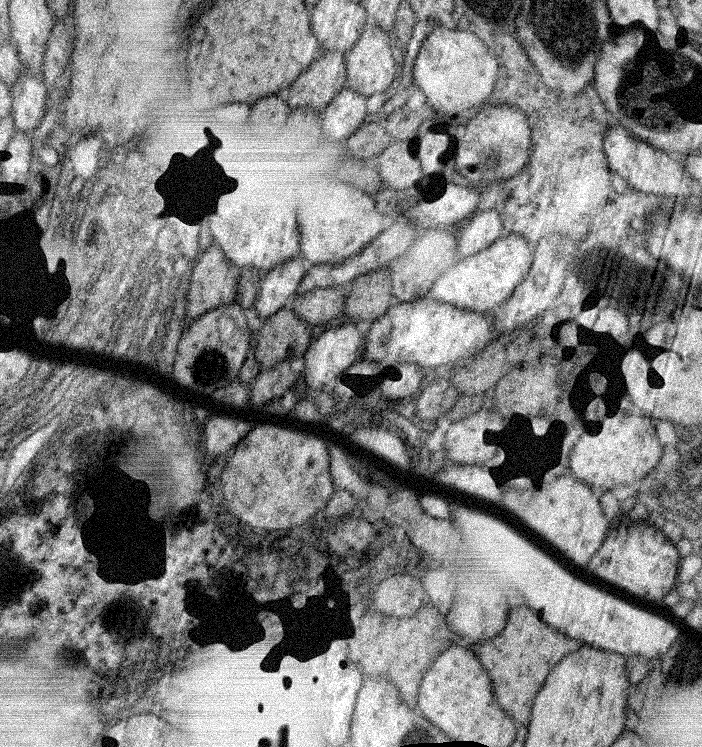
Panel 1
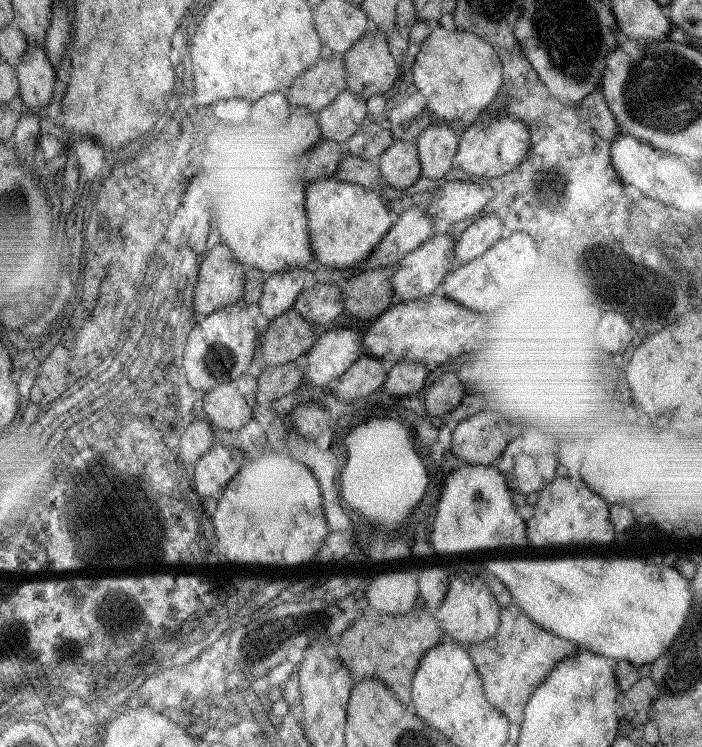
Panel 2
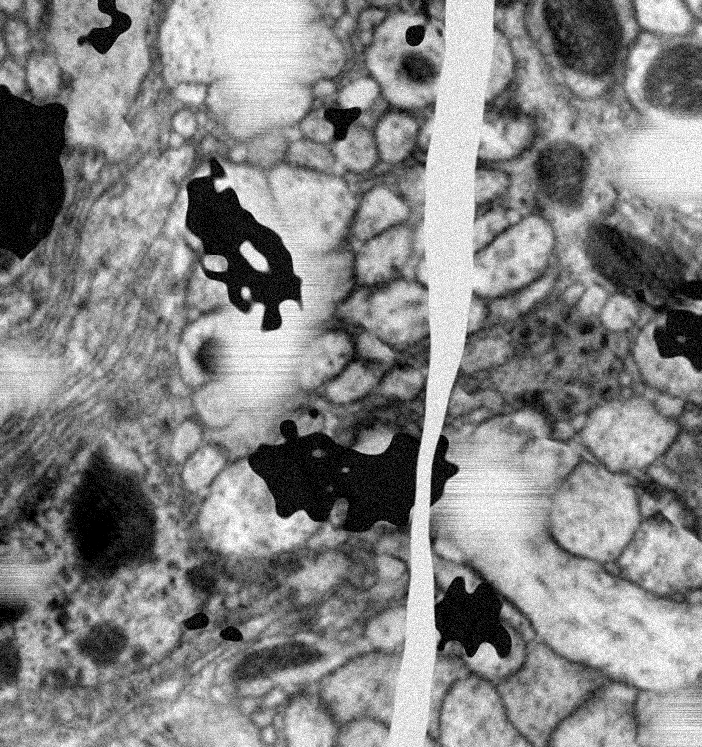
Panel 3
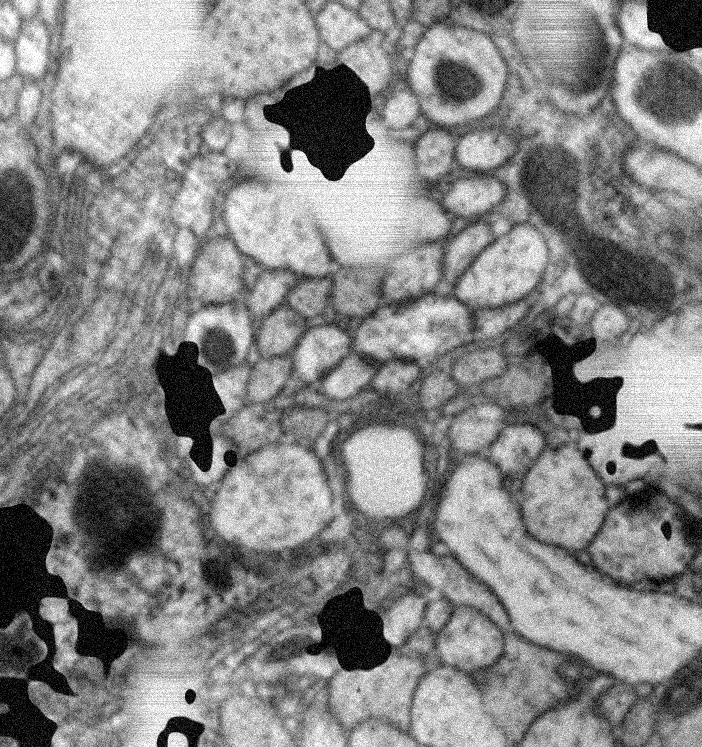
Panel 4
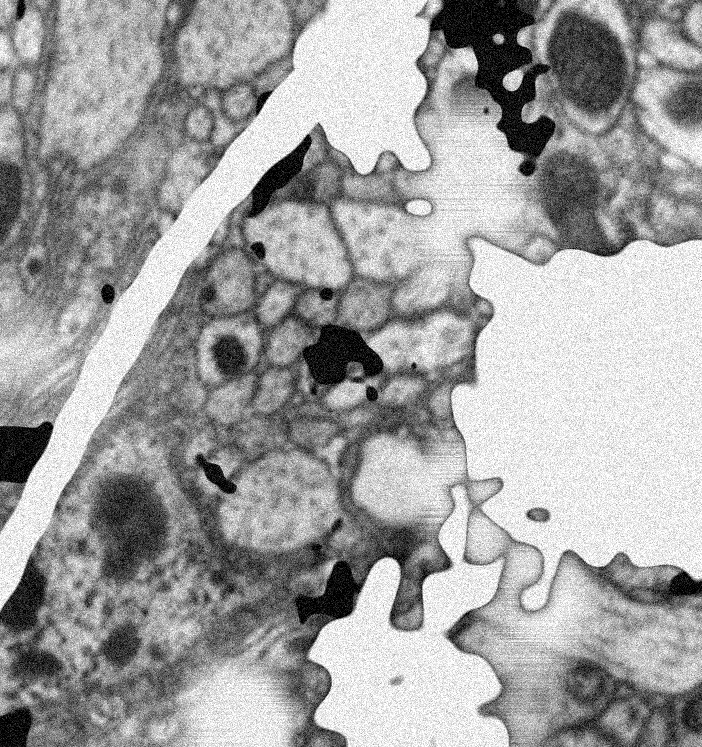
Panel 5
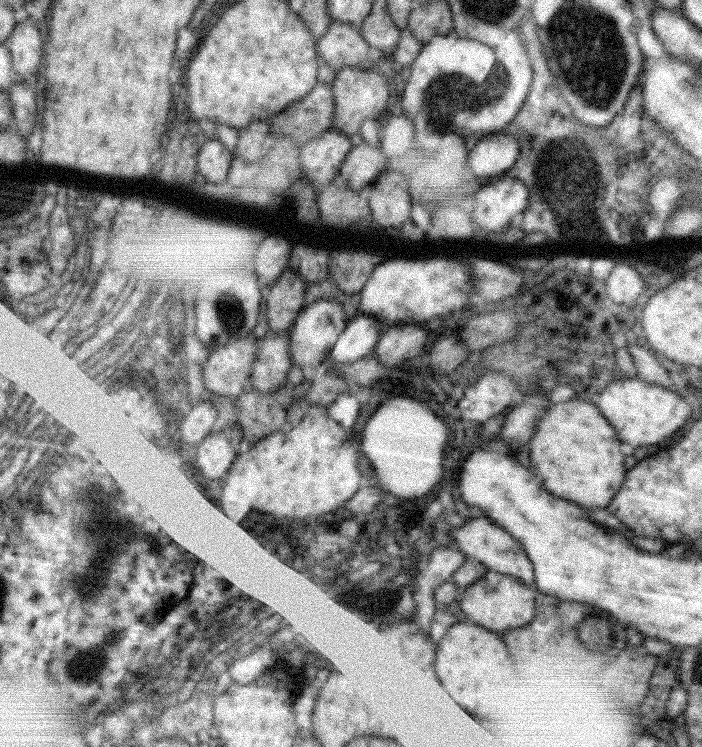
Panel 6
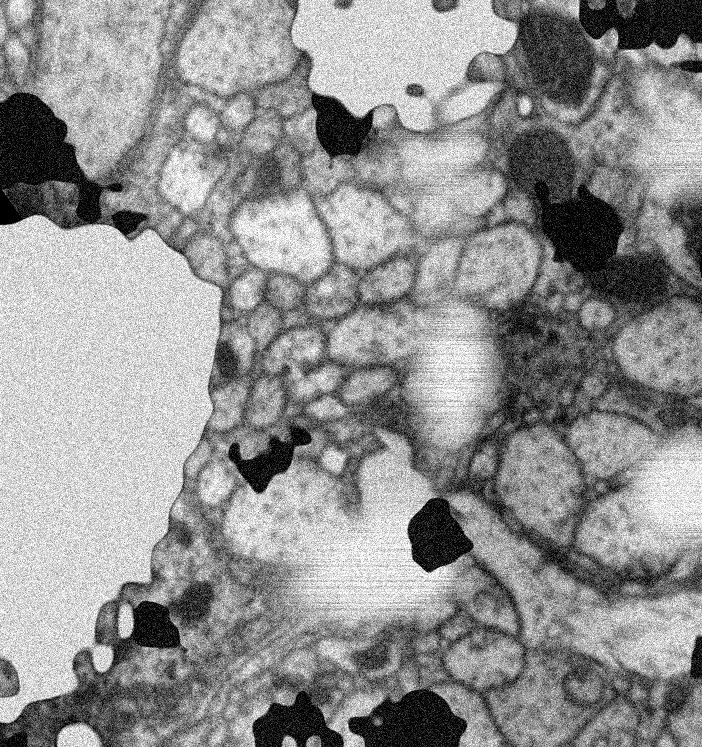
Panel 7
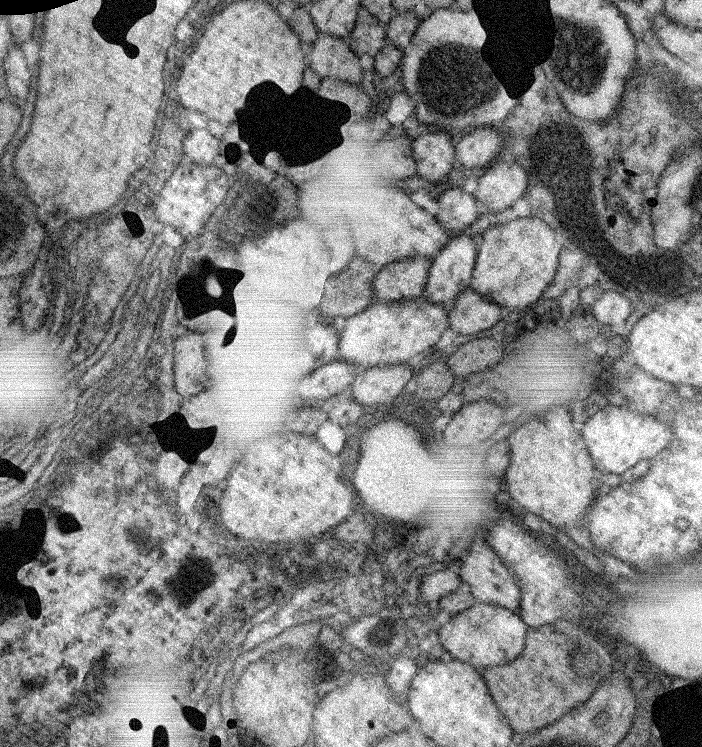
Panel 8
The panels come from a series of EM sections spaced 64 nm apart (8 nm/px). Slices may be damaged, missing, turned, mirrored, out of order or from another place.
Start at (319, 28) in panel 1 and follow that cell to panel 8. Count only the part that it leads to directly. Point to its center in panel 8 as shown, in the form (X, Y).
(330, 57)

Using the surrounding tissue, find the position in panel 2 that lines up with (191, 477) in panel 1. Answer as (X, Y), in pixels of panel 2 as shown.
(183, 513)

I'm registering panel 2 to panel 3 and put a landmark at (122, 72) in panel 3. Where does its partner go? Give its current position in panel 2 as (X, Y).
(142, 89)

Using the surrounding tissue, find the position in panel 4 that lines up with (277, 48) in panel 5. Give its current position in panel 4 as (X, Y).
(299, 63)

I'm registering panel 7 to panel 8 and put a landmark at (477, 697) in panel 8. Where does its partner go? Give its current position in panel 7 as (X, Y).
(479, 722)

